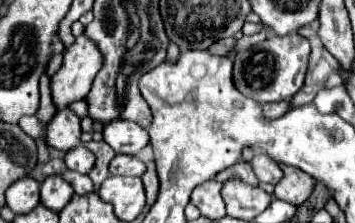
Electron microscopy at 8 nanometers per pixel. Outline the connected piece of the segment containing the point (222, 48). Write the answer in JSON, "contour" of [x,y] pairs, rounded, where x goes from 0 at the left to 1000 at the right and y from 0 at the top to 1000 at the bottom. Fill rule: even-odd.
{"contour":[[[645,166],[645,175],[634,175],[634,184],[600,193],[600,202],[589,211],[589,229],[606,238],[606,247],[645,247],[656,211],[662,211],[662,166]]]}

